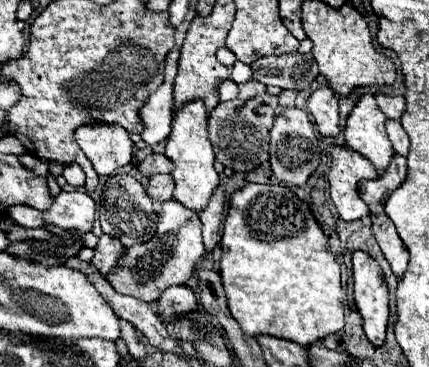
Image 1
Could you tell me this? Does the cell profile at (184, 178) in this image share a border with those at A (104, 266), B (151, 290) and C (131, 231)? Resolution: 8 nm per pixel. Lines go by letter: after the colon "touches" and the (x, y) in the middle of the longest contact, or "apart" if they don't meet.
A: apart
B: touches (186, 206)
C: apart

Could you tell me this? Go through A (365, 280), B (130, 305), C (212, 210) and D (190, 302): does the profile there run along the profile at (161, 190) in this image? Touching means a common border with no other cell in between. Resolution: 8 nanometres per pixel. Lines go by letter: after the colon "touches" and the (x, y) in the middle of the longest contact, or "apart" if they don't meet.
A: apart
B: apart
C: apart
D: apart

